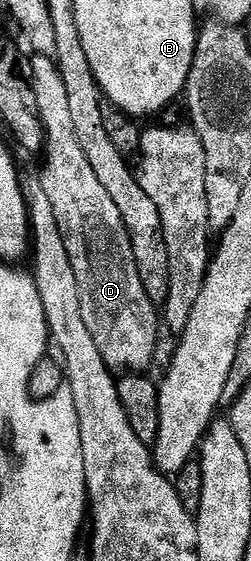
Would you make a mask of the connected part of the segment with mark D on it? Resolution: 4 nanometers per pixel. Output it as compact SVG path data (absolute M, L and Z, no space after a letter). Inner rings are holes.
M36 54L31 57L31 61L32 85L38 101L38 114L44 127L44 169L38 173L38 179L42 190L46 190L46 198L50 198L54 218L58 218L58 230L62 230L62 238L66 242L66 254L70 254L70 266L74 266L78 298L82 302L82 318L90 329L90 334L94 334L94 343L98 345L98 351L102 353L108 368L120 374L143 373L156 356L156 331L162 328L157 305L152 304L150 298L146 298L146 290L142 290L142 278L138 278L138 266L134 262L134 250L130 246L126 222L122 222L118 206L114 206L110 194L106 194L102 182L98 182L94 169L78 142L78 134L74 134L70 94L66 94L60 67L52 56Z

